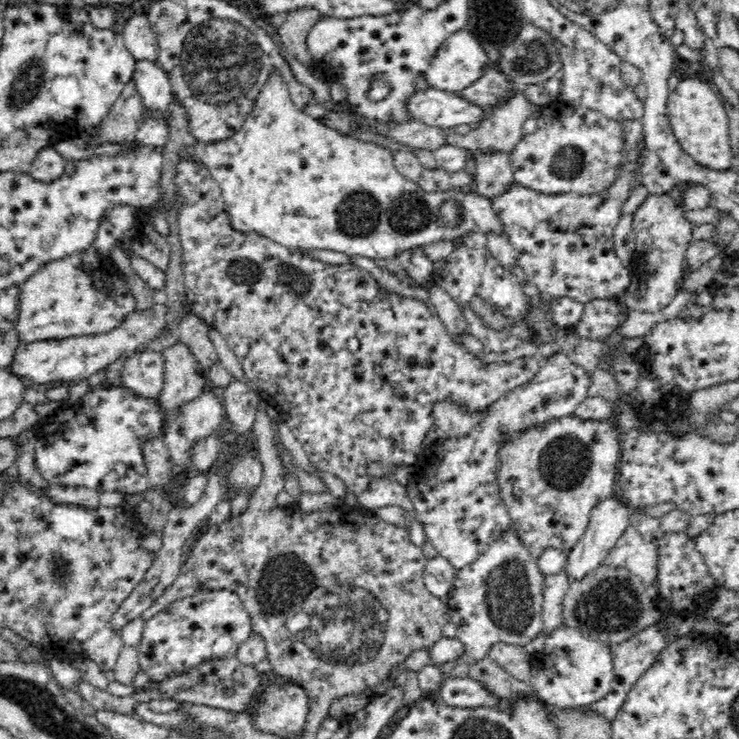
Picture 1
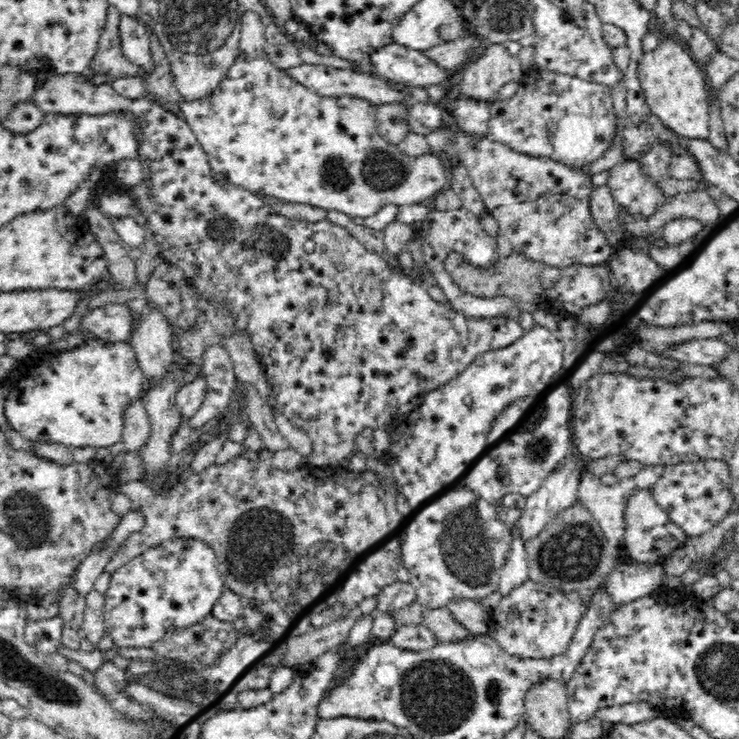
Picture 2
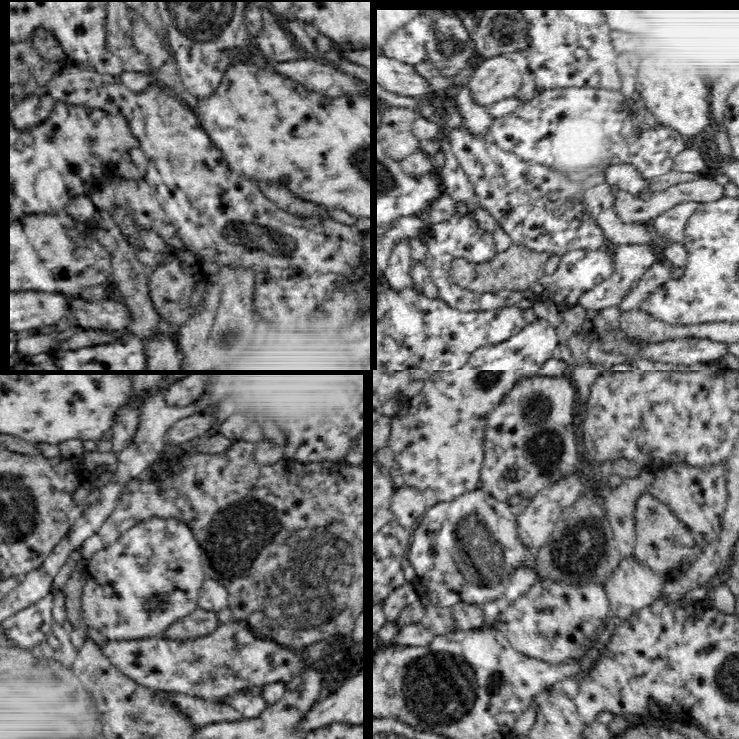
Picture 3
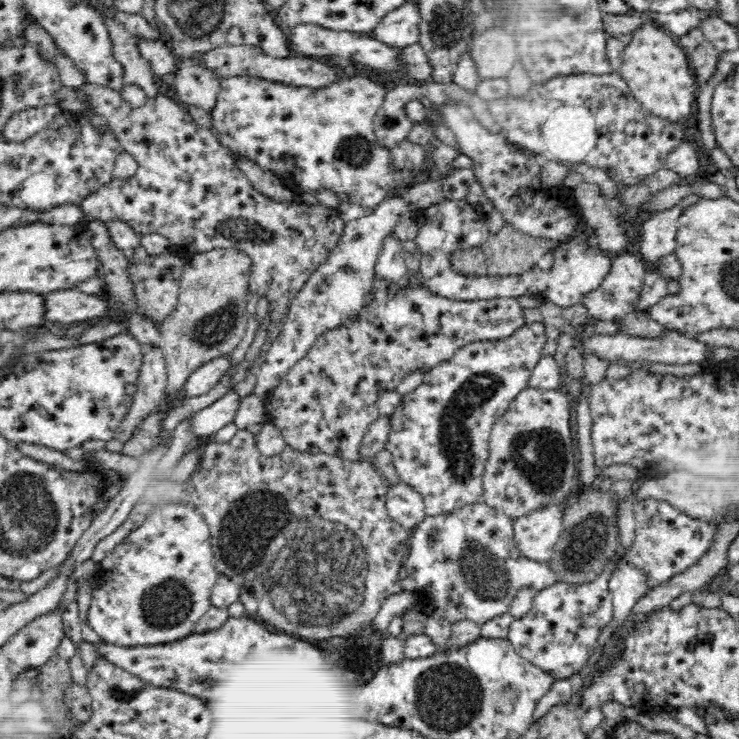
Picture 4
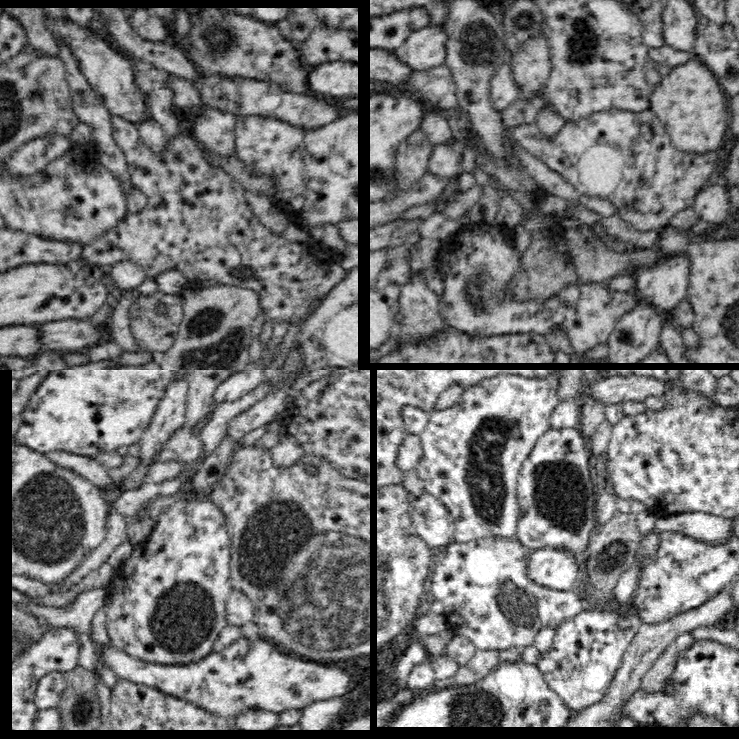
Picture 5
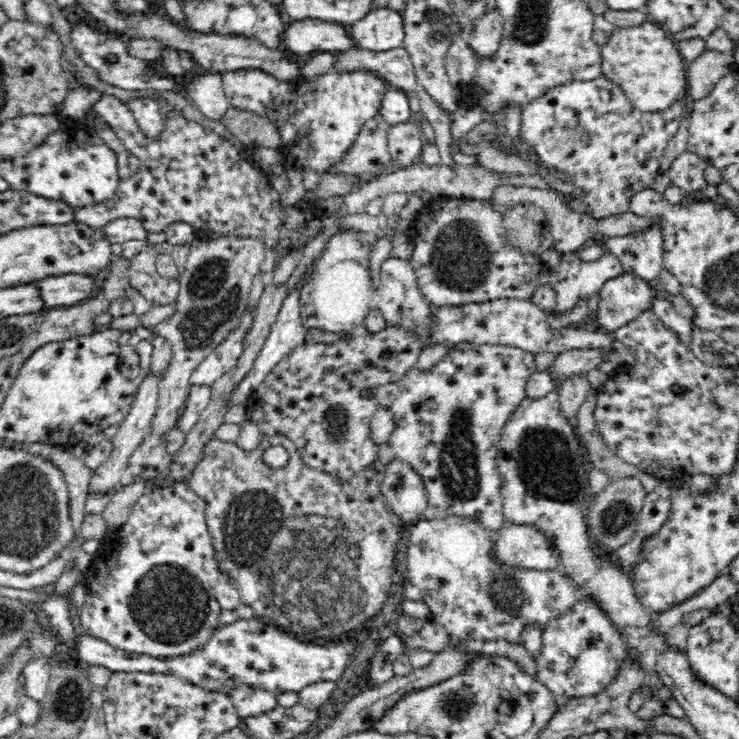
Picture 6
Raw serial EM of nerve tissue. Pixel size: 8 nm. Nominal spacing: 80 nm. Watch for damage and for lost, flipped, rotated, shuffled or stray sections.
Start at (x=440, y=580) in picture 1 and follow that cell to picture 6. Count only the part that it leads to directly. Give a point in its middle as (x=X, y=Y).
(x=402, y=490)

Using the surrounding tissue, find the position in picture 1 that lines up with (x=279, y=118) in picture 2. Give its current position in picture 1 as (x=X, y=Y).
(x=303, y=162)

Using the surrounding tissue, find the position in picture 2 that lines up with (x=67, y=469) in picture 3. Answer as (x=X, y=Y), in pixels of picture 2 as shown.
(x=86, y=477)

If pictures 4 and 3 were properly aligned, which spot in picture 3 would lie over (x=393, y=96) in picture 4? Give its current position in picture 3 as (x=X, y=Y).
(x=396, y=113)

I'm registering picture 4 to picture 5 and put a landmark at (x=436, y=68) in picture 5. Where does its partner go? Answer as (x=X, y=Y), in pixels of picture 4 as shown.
(x=407, y=48)

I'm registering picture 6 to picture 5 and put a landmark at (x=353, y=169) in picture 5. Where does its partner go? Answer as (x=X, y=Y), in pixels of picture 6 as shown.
(x=336, y=125)

